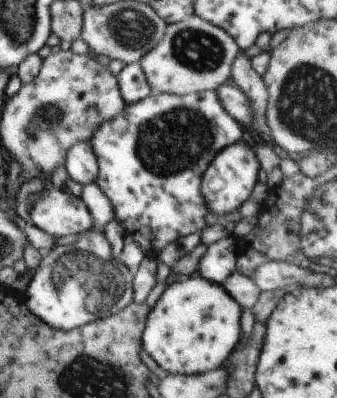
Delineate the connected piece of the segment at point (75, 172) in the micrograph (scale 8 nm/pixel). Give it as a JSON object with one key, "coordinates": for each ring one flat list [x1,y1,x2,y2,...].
{"coordinates":[[91,142,75,143,67,151,65,167,69,177,79,185,95,182,99,174,99,165]]}

